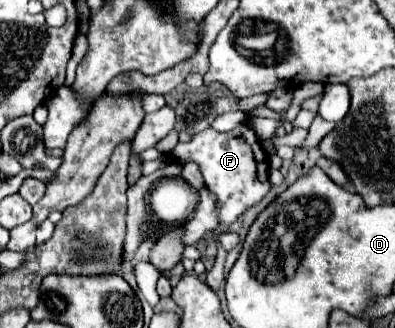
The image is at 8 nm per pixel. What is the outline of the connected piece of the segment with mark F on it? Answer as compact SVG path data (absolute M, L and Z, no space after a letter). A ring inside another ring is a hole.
M207 128L195 134L191 142L185 142L185 144L179 142L175 150L169 154L177 158L177 162L193 160L199 164L205 186L209 188L209 192L221 198L221 204L217 204L217 220L221 226L233 224L245 210L259 204L271 190L269 162L253 128L251 128L251 134L247 136L237 130L221 134L221 132L215 132L213 128Z

